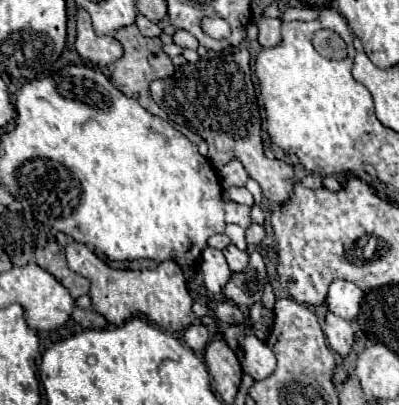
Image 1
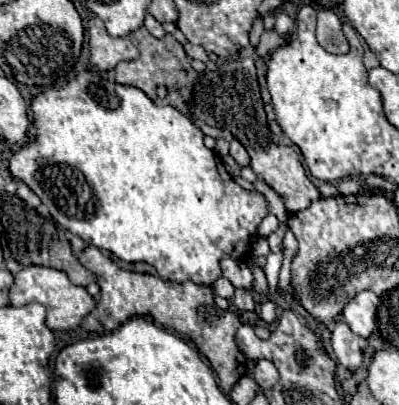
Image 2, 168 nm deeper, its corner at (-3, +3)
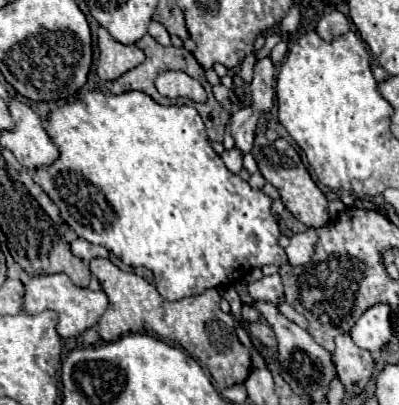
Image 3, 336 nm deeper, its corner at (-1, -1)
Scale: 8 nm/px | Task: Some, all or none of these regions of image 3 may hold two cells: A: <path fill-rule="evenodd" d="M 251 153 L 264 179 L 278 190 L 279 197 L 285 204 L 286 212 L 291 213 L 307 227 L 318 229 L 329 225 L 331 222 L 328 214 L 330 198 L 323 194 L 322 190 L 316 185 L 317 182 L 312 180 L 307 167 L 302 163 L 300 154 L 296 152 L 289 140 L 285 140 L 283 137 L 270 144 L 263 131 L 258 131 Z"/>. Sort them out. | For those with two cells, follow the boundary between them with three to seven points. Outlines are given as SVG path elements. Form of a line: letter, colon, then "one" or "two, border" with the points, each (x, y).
A: one

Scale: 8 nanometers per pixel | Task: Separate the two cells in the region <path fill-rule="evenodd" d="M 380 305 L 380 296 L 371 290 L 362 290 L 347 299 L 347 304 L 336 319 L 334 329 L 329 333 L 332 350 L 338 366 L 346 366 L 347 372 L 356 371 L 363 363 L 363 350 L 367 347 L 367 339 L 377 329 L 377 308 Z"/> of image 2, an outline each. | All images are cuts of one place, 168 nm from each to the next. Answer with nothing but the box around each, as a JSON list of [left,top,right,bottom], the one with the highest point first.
[[341,290,380,339],[329,319,367,372]]

